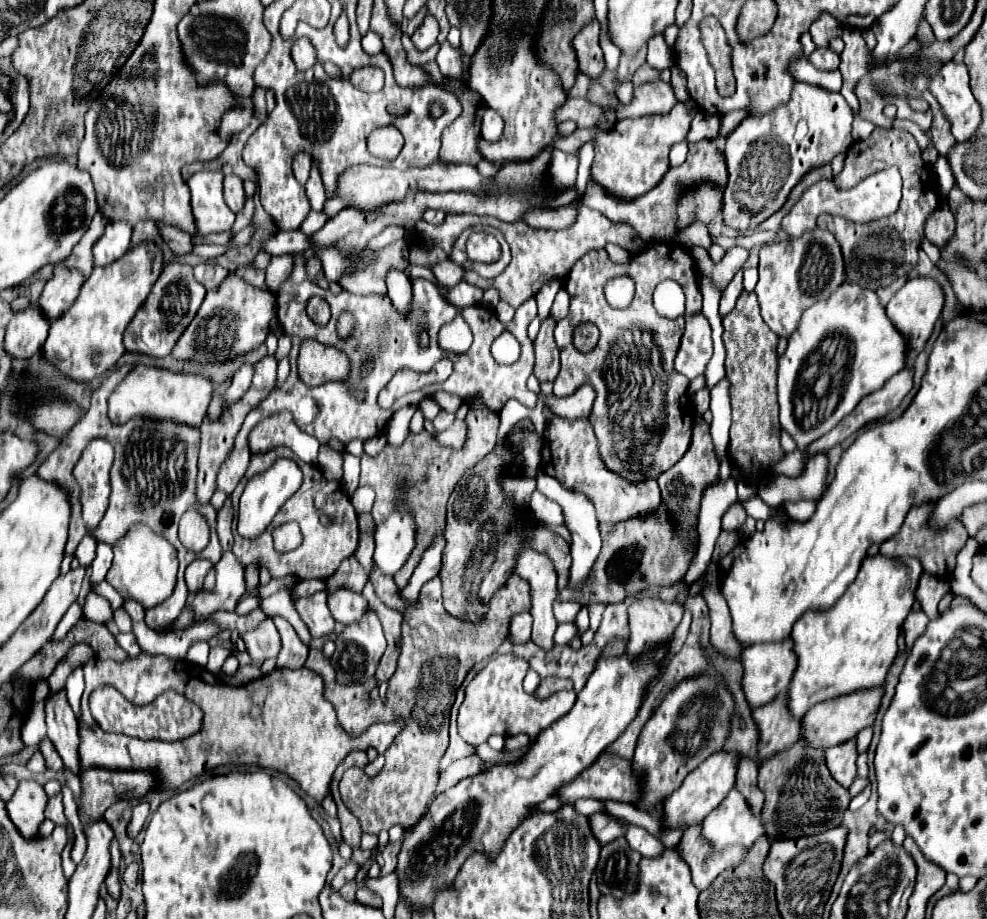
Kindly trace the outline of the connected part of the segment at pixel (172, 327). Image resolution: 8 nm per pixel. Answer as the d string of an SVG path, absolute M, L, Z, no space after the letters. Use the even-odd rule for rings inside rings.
M166 263L162 275L154 283L146 303L138 309L124 333L124 347L132 353L144 353L152 357L170 355L174 343L184 333L186 325L194 319L206 295L206 287L194 279L194 269L188 263Z

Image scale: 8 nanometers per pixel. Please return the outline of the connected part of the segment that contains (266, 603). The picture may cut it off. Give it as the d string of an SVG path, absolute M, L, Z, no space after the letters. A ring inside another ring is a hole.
M276 593L272 597L260 599L260 607L262 611L266 611L266 615L282 615L284 619L290 621L290 625L298 631L300 639L308 645L310 643L310 633L306 629L306 625L302 623L302 619L298 617L298 611L294 609L294 603L290 599L288 593Z

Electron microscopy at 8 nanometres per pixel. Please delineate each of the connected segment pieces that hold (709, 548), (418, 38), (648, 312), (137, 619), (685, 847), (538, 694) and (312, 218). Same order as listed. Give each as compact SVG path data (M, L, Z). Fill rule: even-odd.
M728 477L724 483L718 481L714 487L704 491L700 503L700 521L698 521L698 555L695 555L684 581L690 585L698 579L712 557L716 537L720 533L720 517L736 501L736 481Z
M426 15L424 23L416 29L416 33L410 37L414 47L418 51L426 51L428 47L432 47L436 43L436 37L438 37L438 21L432 17L432 15Z
M656 241L646 251L632 255L630 263L610 261L604 249L590 251L568 273L564 287L570 293L570 313L558 321L554 331L562 359L562 369L554 381L554 395L572 395L582 385L594 387L596 399L588 421L594 427L600 457L606 469L632 483L650 477L648 471L652 463L656 465L656 457L658 473L670 469L692 443L694 413L690 399L686 399L690 381L674 369L674 353L678 351L686 319L684 315L674 321L660 317L652 305L652 293L664 279L674 279L682 285L686 293L684 315L702 311L698 271L686 247ZM620 275L628 275L636 283L636 295L626 309L610 307L604 295L606 283ZM582 321L590 321L600 329L600 341L588 353L582 353L572 343L574 329ZM626 471L632 471L632 475L626 475Z
M128 599L124 609L134 621L134 635L138 637L142 651L150 655L166 655L170 659L184 659L192 643L208 641L216 637L216 633L220 631L220 627L214 623L198 623L188 629L158 633L158 631L148 629L148 625L144 623L144 609L142 605L138 605L138 601Z
M694 825L684 829L684 837L678 845L678 853L684 859L684 863L690 867L694 885L702 891L706 889L706 885L710 885L710 881L714 881L714 877L722 869L736 865L742 859L742 853L746 853L746 847L732 845L724 853L714 853L710 845L702 841L700 825Z
M548 677L548 679L542 679L538 689L534 691L534 697L536 699L548 699L550 695L558 693L558 691L564 691L564 689L572 689L572 681L566 681L566 679L560 679L560 677Z
M310 211L308 213L308 217L302 221L302 225L300 225L300 231L302 233L306 233L306 235L310 235L310 233L314 233L314 231L318 231L318 229L322 229L322 225L328 221L330 217L328 215L324 215L324 213L316 213L316 211Z

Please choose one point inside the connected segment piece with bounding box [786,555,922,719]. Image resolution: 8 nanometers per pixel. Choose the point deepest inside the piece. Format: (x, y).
(850, 647)

